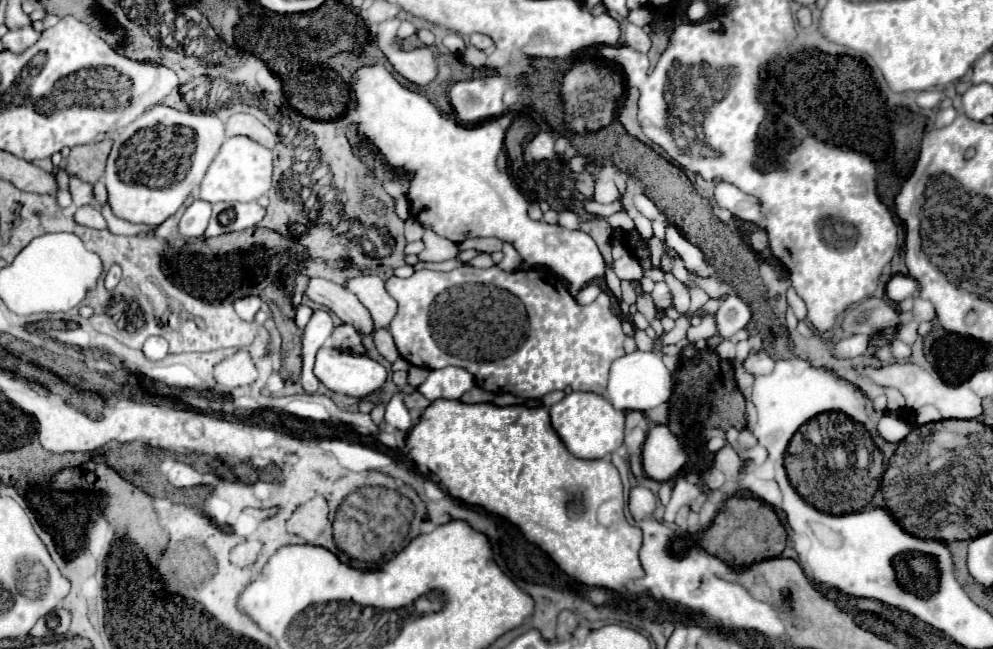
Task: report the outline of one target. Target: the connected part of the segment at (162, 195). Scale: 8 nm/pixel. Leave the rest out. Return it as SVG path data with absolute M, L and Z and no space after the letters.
M164 105L142 113L116 137L106 163L104 183L112 213L130 223L164 223L202 183L224 137L224 123L210 113L182 113Z

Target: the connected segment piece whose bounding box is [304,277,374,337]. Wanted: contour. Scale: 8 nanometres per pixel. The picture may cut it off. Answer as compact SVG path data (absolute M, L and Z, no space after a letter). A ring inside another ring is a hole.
M314 277L304 287L304 295L316 303L326 305L330 311L334 311L344 323L350 323L360 335L370 335L374 331L372 317L368 317L368 309L358 301L358 297L344 287L330 283L326 279Z

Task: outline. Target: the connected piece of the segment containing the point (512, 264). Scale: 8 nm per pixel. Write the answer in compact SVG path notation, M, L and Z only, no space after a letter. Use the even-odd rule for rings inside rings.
M504 243L502 251L504 251L504 259L498 263L498 269L502 269L502 271L508 271L508 273L516 271L516 269L522 265L522 261L520 261L520 255L516 253L516 249L514 249L512 245Z

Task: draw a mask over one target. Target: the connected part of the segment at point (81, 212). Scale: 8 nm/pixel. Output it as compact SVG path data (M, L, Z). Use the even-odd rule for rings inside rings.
M82 205L82 207L78 207L74 217L76 217L78 223L82 223L86 227L94 227L94 229L104 229L106 227L106 221L104 221L100 209L94 207L94 205Z

